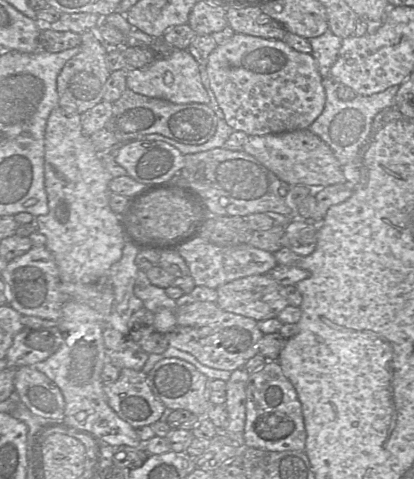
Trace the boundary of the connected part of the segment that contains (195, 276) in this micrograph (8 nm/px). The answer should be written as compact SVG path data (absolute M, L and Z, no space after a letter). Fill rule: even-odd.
M196 237L181 245L176 251L187 266L187 286L214 289L233 280L253 275L265 275L277 265L272 253L257 249L248 244L217 246Z

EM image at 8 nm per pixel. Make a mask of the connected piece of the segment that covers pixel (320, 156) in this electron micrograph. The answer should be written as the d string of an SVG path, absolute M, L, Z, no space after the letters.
M306 130L240 137L240 146L236 152L249 156L252 161L290 186L302 185L317 190L345 181L341 165L328 145Z

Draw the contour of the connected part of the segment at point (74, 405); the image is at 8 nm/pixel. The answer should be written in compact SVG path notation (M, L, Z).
M67 300L60 309L60 318L55 321L63 334L63 343L47 359L31 365L35 370L45 374L59 389L64 401L64 417L60 422L46 421L43 424L56 424L70 430L87 433L97 438L103 445L112 447L141 447L136 429L122 420L109 406L103 389L102 371L107 362L107 350L103 342L102 315L88 304Z

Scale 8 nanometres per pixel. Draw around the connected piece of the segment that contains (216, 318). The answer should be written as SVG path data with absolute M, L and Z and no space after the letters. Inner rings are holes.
M198 302L186 306L174 306L168 309L170 318L174 318L172 330L165 333L169 346L191 354L201 364L210 368L233 372L244 368L249 359L257 354L257 342L263 336L258 327L258 322L241 316L220 310L215 302Z

